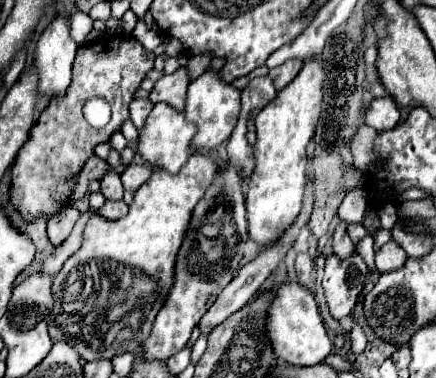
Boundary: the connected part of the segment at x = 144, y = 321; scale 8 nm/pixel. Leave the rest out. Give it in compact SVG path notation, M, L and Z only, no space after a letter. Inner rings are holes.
M193 153L189 161L181 167L177 175L167 173L165 169L155 169L153 177L143 183L129 205L129 213L123 219L107 221L99 213L93 213L83 229L83 243L77 253L73 253L63 269L53 277L53 299L55 307L49 317L49 335L53 341L69 343L85 361L95 359L113 359L125 351L137 353L137 347L147 339L153 319L163 307L165 295L173 285L173 261L185 237L185 227L189 215L201 199L203 191L213 181L217 165L209 155Z

